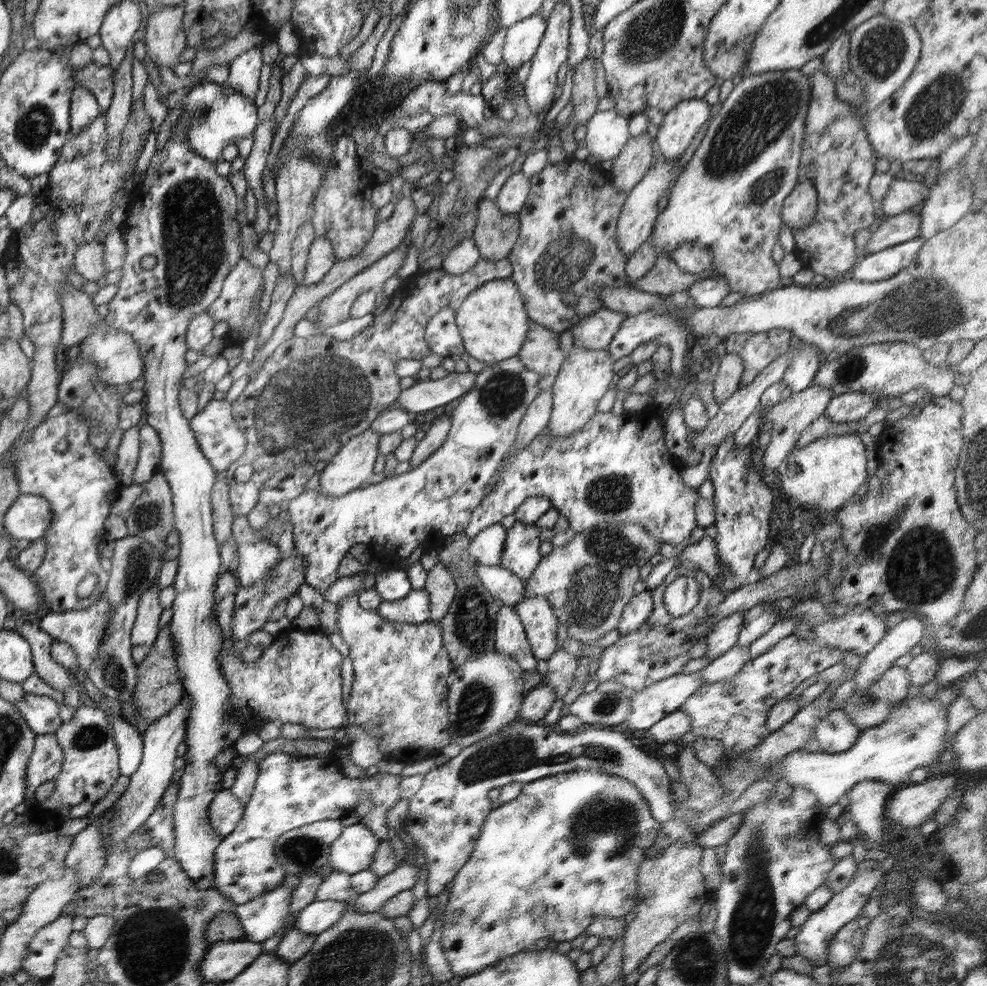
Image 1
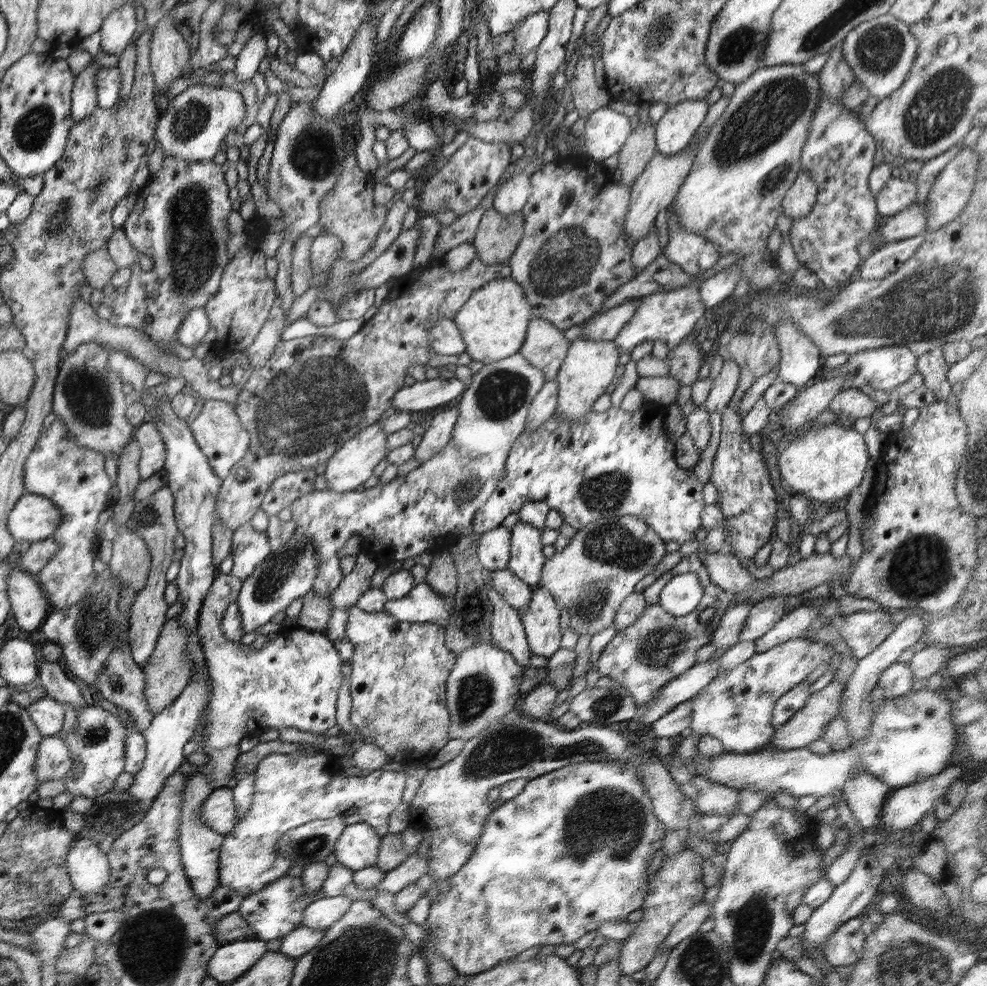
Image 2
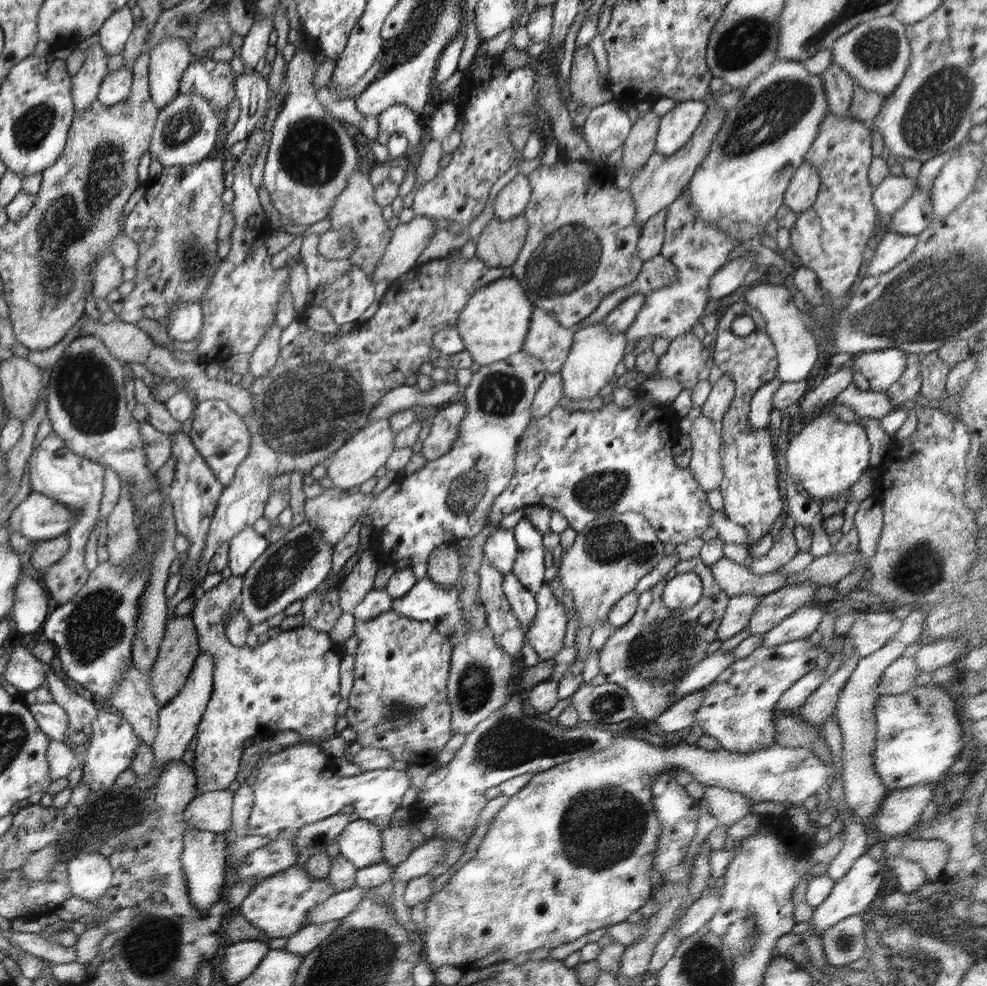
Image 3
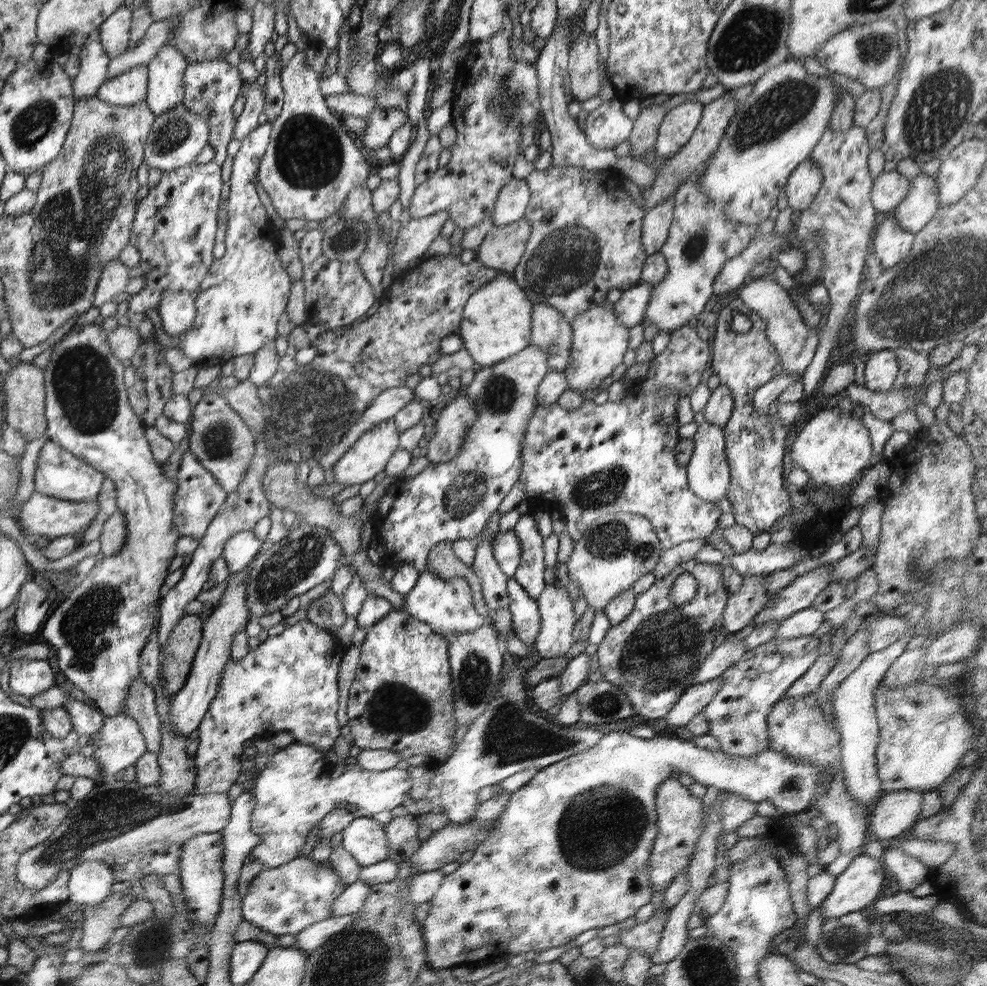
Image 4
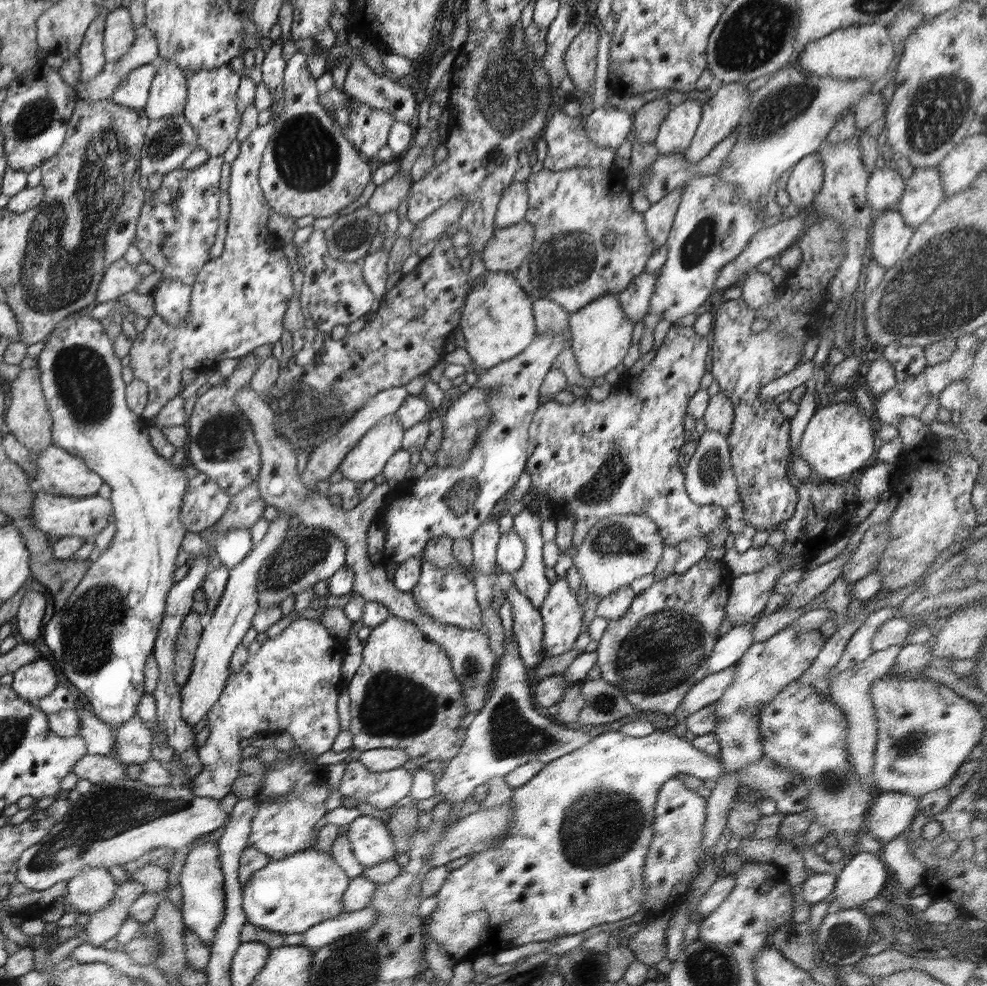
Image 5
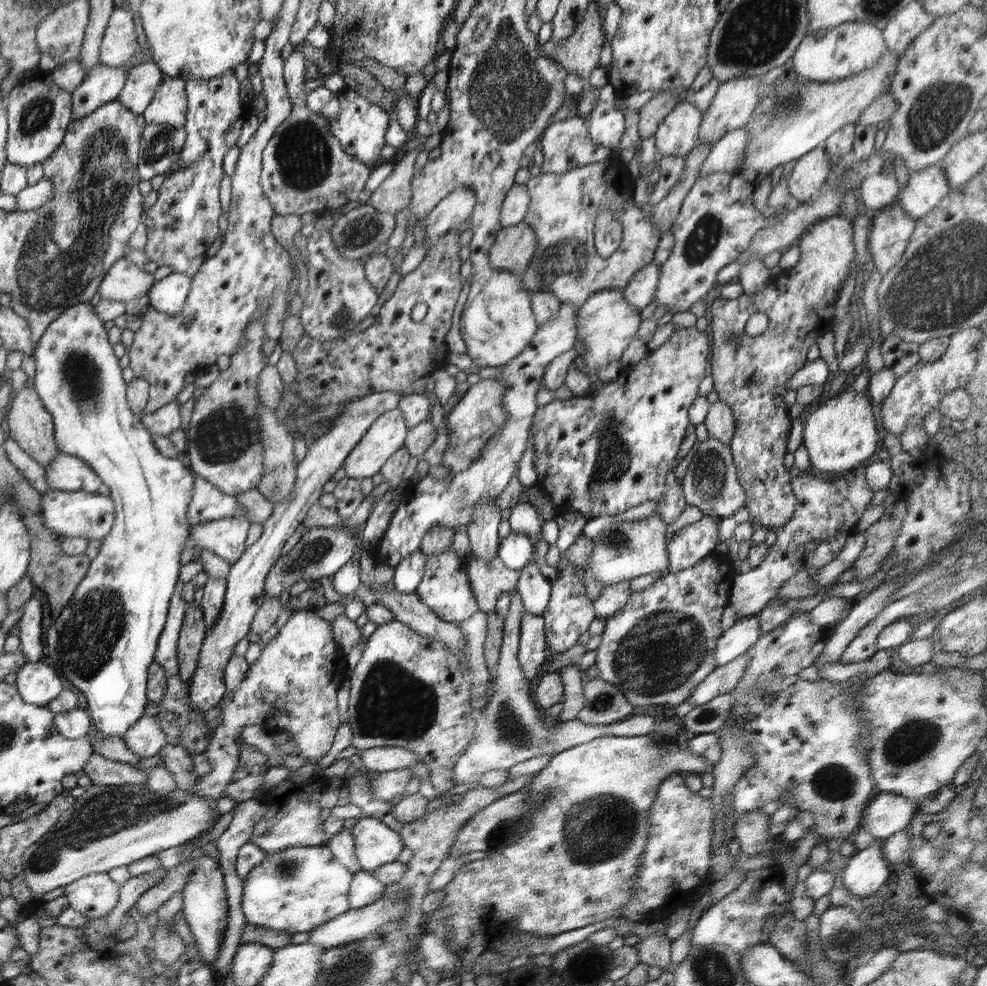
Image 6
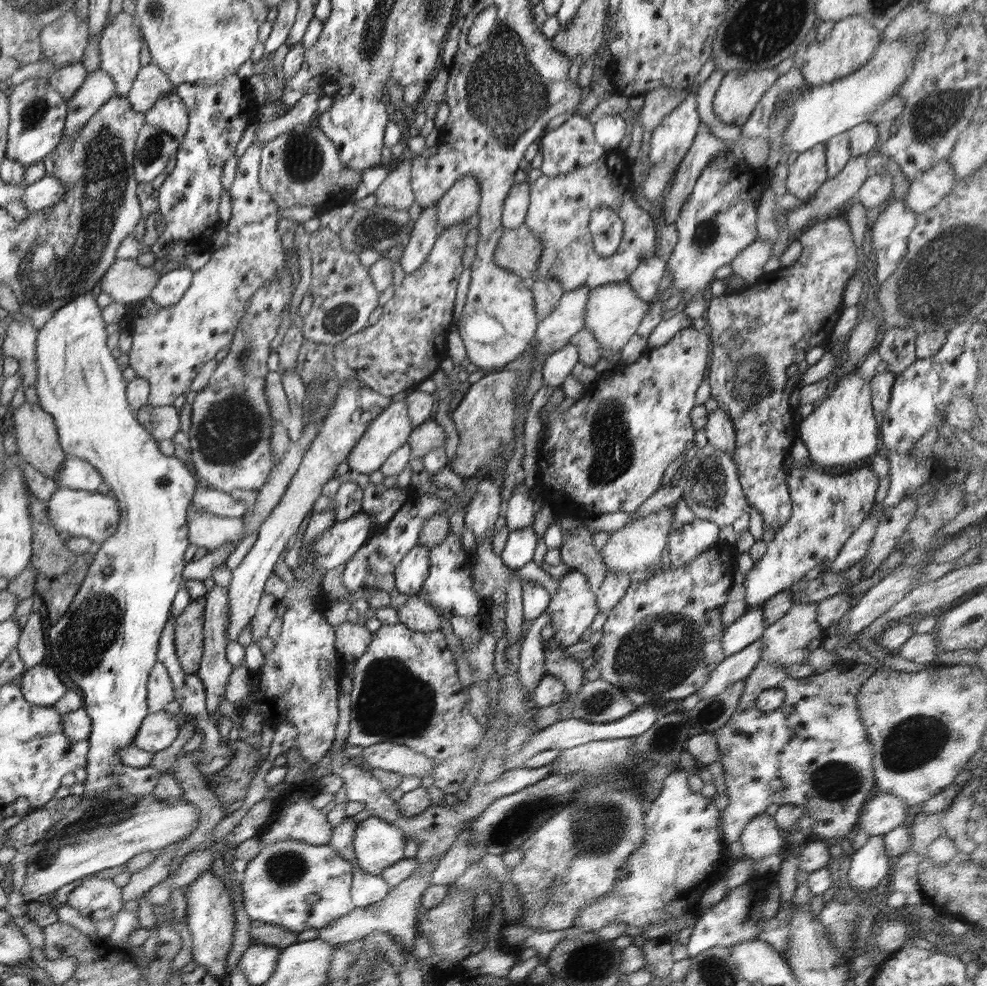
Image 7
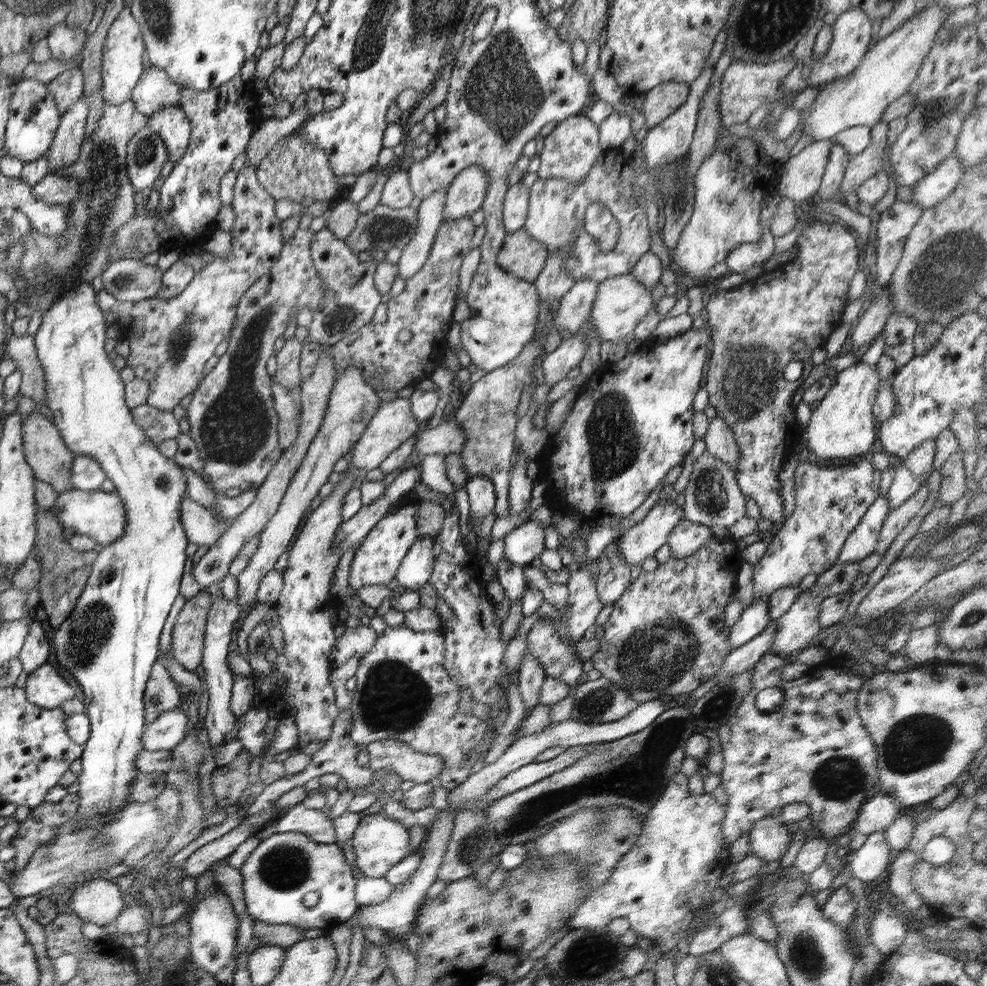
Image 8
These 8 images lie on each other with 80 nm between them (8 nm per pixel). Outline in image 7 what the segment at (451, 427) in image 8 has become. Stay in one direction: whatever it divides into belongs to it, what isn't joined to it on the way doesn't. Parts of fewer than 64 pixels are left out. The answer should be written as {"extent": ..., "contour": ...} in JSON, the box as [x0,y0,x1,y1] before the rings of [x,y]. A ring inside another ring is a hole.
{"extent":[407,420,446,458],"contour":[[[428,420],[413,427],[407,444],[413,458],[424,457],[432,450],[444,447],[446,438],[445,428],[434,420]]]}

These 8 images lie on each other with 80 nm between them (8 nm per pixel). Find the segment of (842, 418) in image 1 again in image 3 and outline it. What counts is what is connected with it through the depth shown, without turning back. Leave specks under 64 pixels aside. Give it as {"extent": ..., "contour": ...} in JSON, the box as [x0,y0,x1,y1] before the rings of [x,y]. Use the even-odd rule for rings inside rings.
{"extent":[832,385,893,418],"contour":[[[849,385],[832,401],[853,408],[856,414],[868,418],[884,418],[893,411],[891,398],[883,392],[860,390],[856,385]]]}

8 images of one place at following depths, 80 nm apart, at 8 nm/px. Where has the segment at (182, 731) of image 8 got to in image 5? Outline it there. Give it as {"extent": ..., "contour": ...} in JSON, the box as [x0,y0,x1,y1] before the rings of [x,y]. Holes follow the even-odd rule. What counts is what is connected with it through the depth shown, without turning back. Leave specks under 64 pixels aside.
{"extent":[110,714,153,765],"contour":[[[137,714],[114,728],[114,734],[115,752],[110,757],[125,765],[142,764],[151,758],[153,730]]]}

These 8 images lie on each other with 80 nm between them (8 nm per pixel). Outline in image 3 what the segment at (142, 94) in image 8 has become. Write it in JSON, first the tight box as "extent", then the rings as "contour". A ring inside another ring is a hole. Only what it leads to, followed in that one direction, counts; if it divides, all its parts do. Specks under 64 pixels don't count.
{"extent":[97,68,133,107],"contour":[[[119,68],[109,72],[103,77],[99,88],[97,101],[110,107],[117,106],[122,101],[129,99],[132,94],[133,68]]]}

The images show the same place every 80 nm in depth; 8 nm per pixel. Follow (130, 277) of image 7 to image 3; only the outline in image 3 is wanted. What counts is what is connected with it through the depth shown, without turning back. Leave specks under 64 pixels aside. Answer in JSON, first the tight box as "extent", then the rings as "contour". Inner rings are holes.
{"extent":[91,251,124,301],"contour":[[[112,251],[97,260],[91,292],[95,301],[105,299],[112,290],[120,288],[123,283],[122,270],[124,270],[123,264],[113,255]]]}

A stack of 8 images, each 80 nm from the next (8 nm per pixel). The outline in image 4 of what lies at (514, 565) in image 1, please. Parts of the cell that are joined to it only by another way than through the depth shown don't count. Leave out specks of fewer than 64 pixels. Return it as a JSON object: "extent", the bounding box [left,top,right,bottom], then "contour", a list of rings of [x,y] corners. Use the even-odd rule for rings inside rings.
{"extent":[513,514,546,599],"contour":[[[532,514],[522,515],[513,531],[522,545],[521,561],[513,578],[526,593],[537,599],[546,589],[544,581],[545,552],[543,551],[545,538],[540,534]]]}

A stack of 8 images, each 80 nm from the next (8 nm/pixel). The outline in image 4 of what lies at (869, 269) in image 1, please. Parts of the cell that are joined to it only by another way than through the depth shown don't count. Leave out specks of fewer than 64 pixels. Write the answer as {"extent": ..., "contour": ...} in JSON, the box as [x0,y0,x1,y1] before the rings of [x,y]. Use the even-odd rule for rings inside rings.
{"extent":[874,214,915,269],"contour":[[[893,214],[882,218],[874,234],[874,254],[884,269],[889,269],[906,258],[910,252],[915,234],[903,229]]]}

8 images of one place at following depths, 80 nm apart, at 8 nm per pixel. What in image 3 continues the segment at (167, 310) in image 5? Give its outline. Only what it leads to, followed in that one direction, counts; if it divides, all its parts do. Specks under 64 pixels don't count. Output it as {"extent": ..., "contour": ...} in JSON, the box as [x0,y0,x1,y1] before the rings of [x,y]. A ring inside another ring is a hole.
{"extent":[166,301,204,342],"contour":[[[198,301],[180,304],[170,312],[170,322],[166,324],[168,337],[173,341],[190,342],[198,338],[204,324],[204,315]]]}

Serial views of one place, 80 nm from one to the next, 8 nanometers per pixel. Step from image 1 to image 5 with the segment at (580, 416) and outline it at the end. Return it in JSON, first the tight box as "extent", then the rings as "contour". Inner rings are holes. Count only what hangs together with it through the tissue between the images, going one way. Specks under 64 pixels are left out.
{"extent":[569,296,635,381],"contour":[[[602,296],[586,304],[569,316],[571,350],[578,362],[578,372],[588,380],[597,381],[600,377],[622,364],[630,346],[635,324],[626,318],[616,296]]]}

